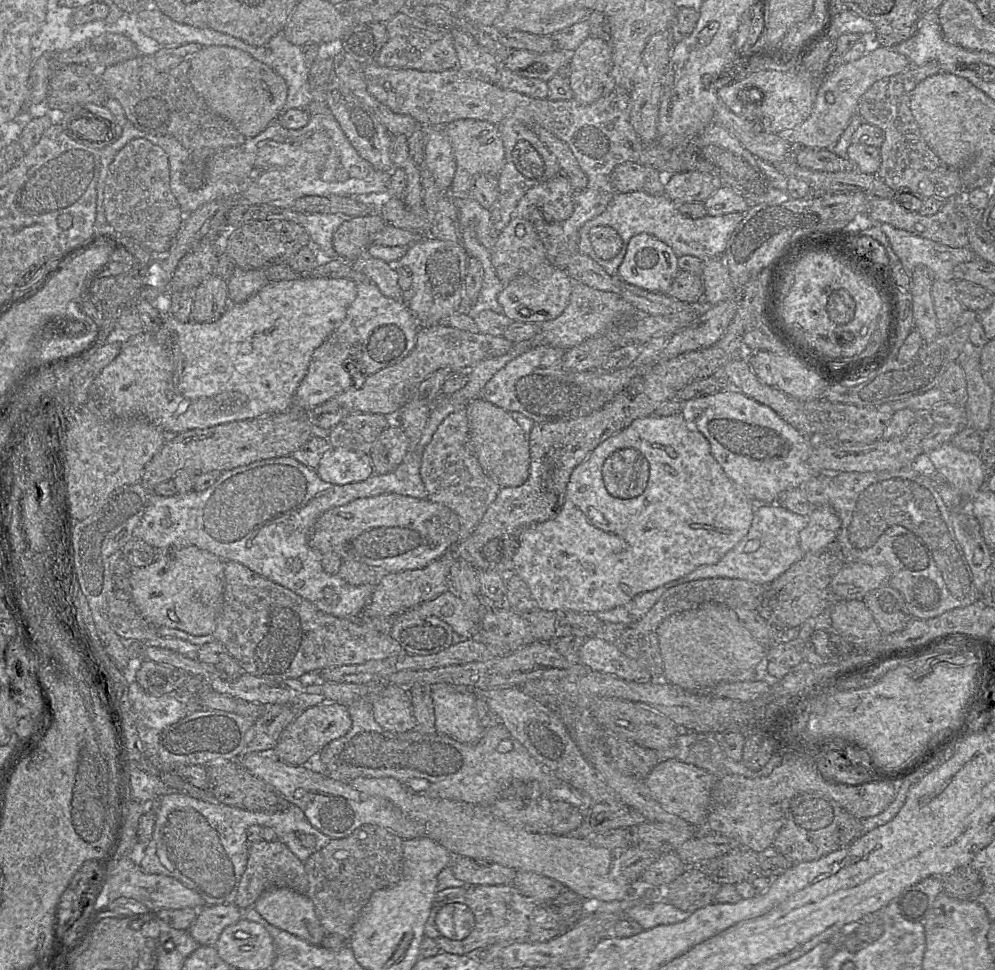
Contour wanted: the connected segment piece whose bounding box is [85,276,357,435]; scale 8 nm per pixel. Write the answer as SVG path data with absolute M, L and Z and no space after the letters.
M298 276L295 280L270 281L259 292L241 304L230 304L215 322L180 322L169 314L163 314L163 322L156 333L142 332L121 343L121 350L95 378L88 391L85 407L101 419L146 419L168 435L178 435L192 429L207 429L233 421L258 418L283 413L293 407L295 392L305 377L311 356L346 316L347 309L355 300L357 285L351 279L328 279Z

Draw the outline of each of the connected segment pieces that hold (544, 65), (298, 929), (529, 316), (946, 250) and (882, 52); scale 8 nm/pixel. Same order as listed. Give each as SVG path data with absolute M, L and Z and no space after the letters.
M527 50L511 51L503 66L519 76L548 82L569 62L569 54L562 50L534 53Z
M268 888L254 903L254 908L270 924L309 944L321 946L326 936L313 902L289 888Z
M543 262L532 270L523 273L508 284L497 297L508 319L530 324L541 324L560 316L569 304L573 281L564 269Z
M881 223L879 227L910 276L918 265L923 265L929 270L933 280L951 281L954 280L953 270L958 264L976 258L969 247L952 248L887 223Z
M876 47L862 58L842 64L828 72L817 92L809 117L784 136L798 147L829 149L837 143L852 117L861 96L877 81L911 68L908 58L884 47Z

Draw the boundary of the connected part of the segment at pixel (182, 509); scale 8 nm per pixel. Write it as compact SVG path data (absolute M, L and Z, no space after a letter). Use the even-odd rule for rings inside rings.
M441 395L432 404L429 419L422 432L422 435L418 444L416 445L414 450L407 451L402 462L392 472L389 472L387 474L377 474L376 472L374 472L369 478L367 478L364 481L352 482L345 485L338 485L338 484L332 484L332 483L323 481L315 469L305 466L304 464L300 463L295 458L293 458L291 455L278 457L278 458L259 460L259 461L250 463L248 465L239 466L231 470L223 471L221 476L218 478L218 480L212 486L210 486L208 489L204 491L196 491L192 489L190 492L186 494L174 495L174 496L159 496L154 493L147 492L145 511L143 513L143 516L140 519L140 522L134 528L132 532L132 536L136 538L140 538L143 541L145 541L147 544L151 545L152 547L156 549L161 549L161 550L167 549L167 548L183 548L183 547L188 547L188 546L196 546L200 549L203 549L203 550L206 550L215 554L219 558L222 558L224 561L235 561L235 562L239 562L245 565L250 570L258 573L259 575L292 590L294 593L298 594L302 598L313 603L319 610L325 613L328 613L340 619L358 619L358 617L362 615L362 611L364 610L366 605L370 602L375 585L372 585L372 584L351 585L348 582L346 582L343 578L341 578L338 574L329 574L324 571L323 566L322 566L323 555L320 553L320 551L318 551L317 549L313 548L310 545L310 539L314 531L315 523L325 511L333 507L347 504L353 500L360 499L360 498L373 497L373 496L378 496L378 495L386 494L386 493L396 493L396 494L410 496L410 497L414 497L418 499L426 499L427 491L420 476L420 466L421 466L421 458L422 458L423 451L425 447L431 441L433 434L435 433L435 431L437 430L441 422L449 414L467 407L467 405L454 405L451 402L449 402L447 398L448 396ZM325 587L331 587L334 589L335 595L332 598L329 598L329 599L324 598L323 589Z

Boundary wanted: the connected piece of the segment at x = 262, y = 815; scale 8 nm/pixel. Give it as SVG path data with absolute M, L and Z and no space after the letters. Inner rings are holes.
M167 794L157 802L156 822L152 837L143 852L138 852L137 862L145 873L165 875L177 879L189 889L196 892L205 905L233 904L237 896L238 886L248 862L249 843L246 837L247 828L252 825L272 828L277 839L285 844L303 863L324 848L331 838L313 827L302 810L289 804L277 812L249 811L225 804L213 804L183 794ZM300 835L315 837L315 846L306 848L301 844Z

